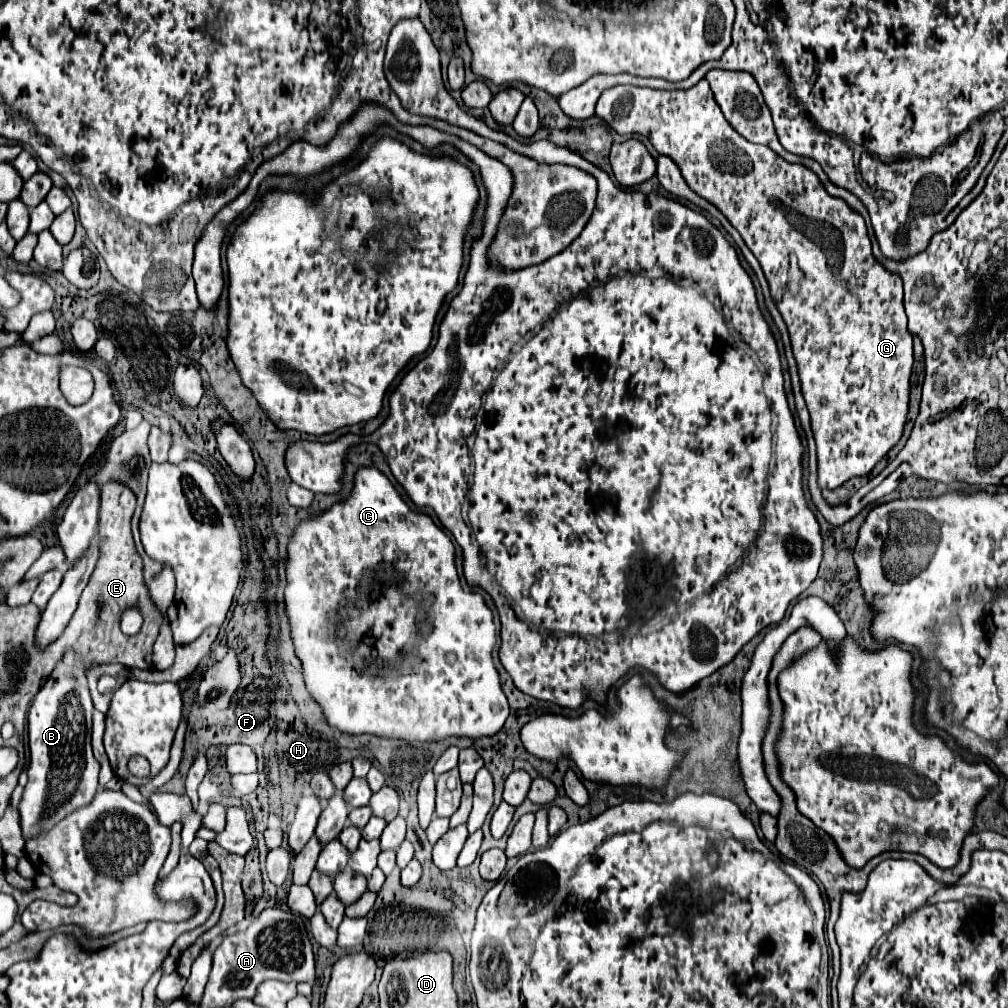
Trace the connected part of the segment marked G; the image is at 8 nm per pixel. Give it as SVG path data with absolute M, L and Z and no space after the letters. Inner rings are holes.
M706 79L686 91L656 91L634 85L612 87L598 99L596 115L604 119L618 135L638 133L648 137L660 155L670 157L678 165L688 187L722 211L722 215L742 235L748 249L760 261L770 285L770 295L790 333L792 353L802 383L802 395L810 411L810 423L816 441L818 487L836 489L852 477L868 475L872 467L902 437L908 417L914 355L912 335L906 327L906 313L902 305L900 277L894 275L888 281L888 275L884 277L882 273L882 283L878 287L868 287L866 281L866 293L862 293L858 267L870 267L872 257L872 245L868 243L866 227L862 227L864 217L844 199L830 197L818 175L808 167L788 163L770 147L754 145L738 135L724 119ZM876 377L880 377L882 383L888 381L888 393L840 393L844 385L850 389L856 387L856 391L866 391L870 381ZM872 409L882 409L882 421L868 421L866 413Z

